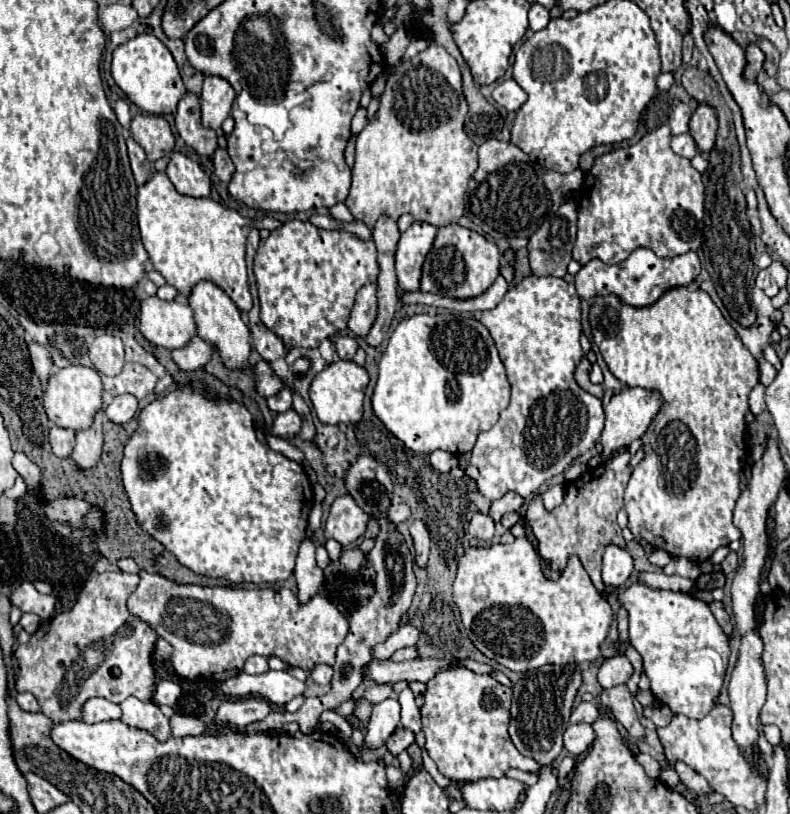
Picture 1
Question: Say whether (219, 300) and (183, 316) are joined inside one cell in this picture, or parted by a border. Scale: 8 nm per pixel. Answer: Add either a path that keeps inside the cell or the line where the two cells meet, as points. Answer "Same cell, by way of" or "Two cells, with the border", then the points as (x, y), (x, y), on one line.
Two cells, with the border (189, 305), (189, 307), (191, 307), (191, 309), (193, 310), (193, 317), (195, 320), (197, 334)

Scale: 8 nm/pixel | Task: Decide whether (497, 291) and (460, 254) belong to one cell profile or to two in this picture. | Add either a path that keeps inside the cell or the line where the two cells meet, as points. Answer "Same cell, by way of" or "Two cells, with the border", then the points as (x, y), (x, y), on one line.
Two cells, with the border (426, 292), (468, 299), (484, 293), (500, 275)

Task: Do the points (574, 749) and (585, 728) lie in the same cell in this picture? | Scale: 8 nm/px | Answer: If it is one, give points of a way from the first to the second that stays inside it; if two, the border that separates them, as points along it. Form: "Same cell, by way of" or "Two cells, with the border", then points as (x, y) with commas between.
Same cell, by way of (581, 739)

